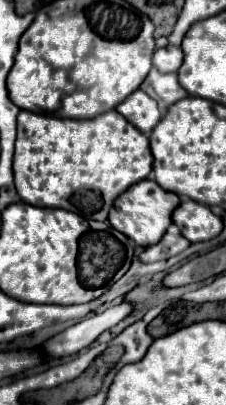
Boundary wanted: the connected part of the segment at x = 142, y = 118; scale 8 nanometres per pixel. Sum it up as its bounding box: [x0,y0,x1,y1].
[117,89,161,133]

